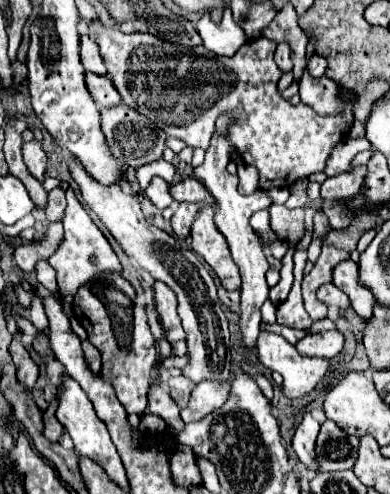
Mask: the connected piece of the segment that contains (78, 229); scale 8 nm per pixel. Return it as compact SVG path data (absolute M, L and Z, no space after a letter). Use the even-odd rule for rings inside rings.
M67 188L67 210L65 210L63 226L65 226L65 240L59 246L59 250L49 258L49 264L57 270L57 286L61 296L67 296L67 294L73 296L81 288L81 284L93 280L95 276L103 272L121 272L117 254L113 252L111 244L107 242L103 232L95 226L95 222L91 220L91 216L87 214L87 210L77 200L71 188Z

